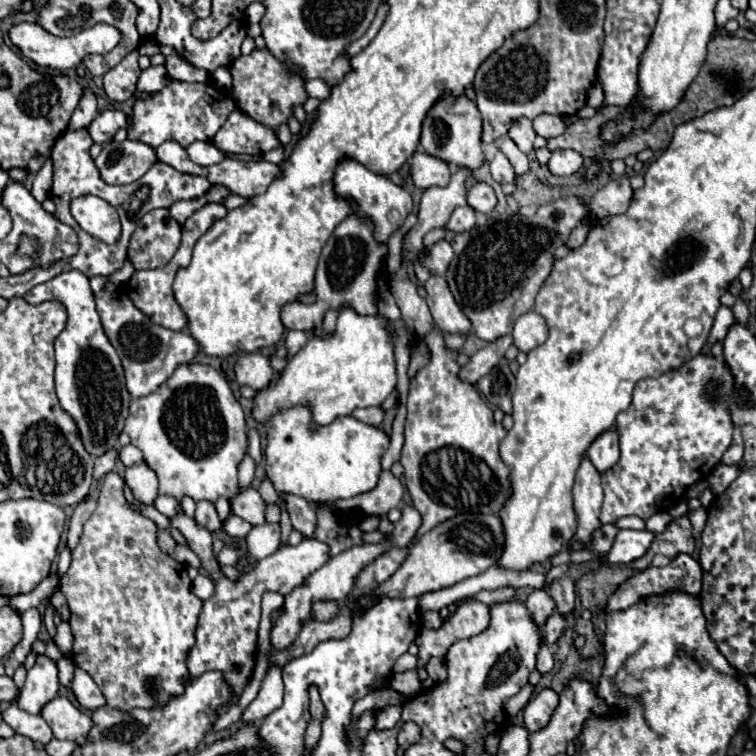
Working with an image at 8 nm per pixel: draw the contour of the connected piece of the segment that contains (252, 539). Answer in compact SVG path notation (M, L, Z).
M280 524L254 526L246 536L248 542L248 562L262 560L278 550L280 546Z

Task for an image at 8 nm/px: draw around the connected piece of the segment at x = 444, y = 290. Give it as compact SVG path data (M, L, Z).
M432 274L426 284L424 284L428 296L426 296L426 302L430 306L430 312L432 312L432 318L434 318L434 324L444 332L444 334L456 334L456 332L470 332L472 324L470 320L464 316L464 312L460 310L460 306L456 304L450 288L448 288L448 282L444 276L438 276L438 274Z

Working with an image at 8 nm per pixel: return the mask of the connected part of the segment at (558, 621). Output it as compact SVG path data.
M560 612L552 614L552 616L546 620L546 624L544 624L544 640L546 640L548 644L554 644L554 642L560 638L564 626L566 626L566 618L564 618Z

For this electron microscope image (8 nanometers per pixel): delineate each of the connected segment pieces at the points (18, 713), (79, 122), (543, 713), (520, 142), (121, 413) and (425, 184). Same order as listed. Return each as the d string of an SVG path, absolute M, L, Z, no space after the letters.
M10 704L4 712L2 718L8 726L14 728L16 734L28 736L32 742L40 742L40 744L48 744L52 740L52 730L46 724L46 720L42 716L32 716L24 710L20 710L16 704Z
M84 90L84 98L80 100L78 108L74 110L70 122L68 122L68 130L80 130L80 128L88 128L88 124L98 116L98 108L96 108L96 96L92 94L92 90Z
M544 688L536 696L532 696L524 708L524 728L528 732L538 732L540 728L544 728L552 718L558 702L558 694L552 688Z
M528 118L516 120L516 122L512 124L512 128L508 130L508 136L516 142L516 146L518 146L524 154L528 154L528 152L534 150L532 144L534 144L536 132L534 132L534 128L532 128L532 120L528 120Z
M78 270L62 272L56 278L32 288L24 296L24 300L30 304L58 300L66 306L68 322L66 322L64 332L60 332L60 336L54 342L56 396L64 412L68 412L74 424L78 426L80 440L84 448L90 452L90 456L92 458L102 456L104 452L114 448L124 428L124 422L128 418L130 394L126 390L120 358L102 330L88 278Z
M416 152L412 156L410 174L412 174L414 186L420 190L426 190L432 186L444 186L450 180L448 164L426 152Z

